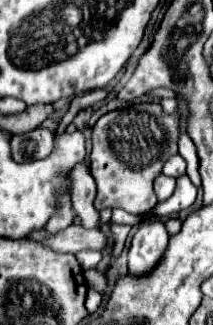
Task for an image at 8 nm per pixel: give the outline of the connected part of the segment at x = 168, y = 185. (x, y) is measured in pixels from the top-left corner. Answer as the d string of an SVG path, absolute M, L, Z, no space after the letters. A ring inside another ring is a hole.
M157 175L157 179L154 180L154 191L157 196L158 202L163 202L165 199L169 199L175 191L175 181L167 175Z

